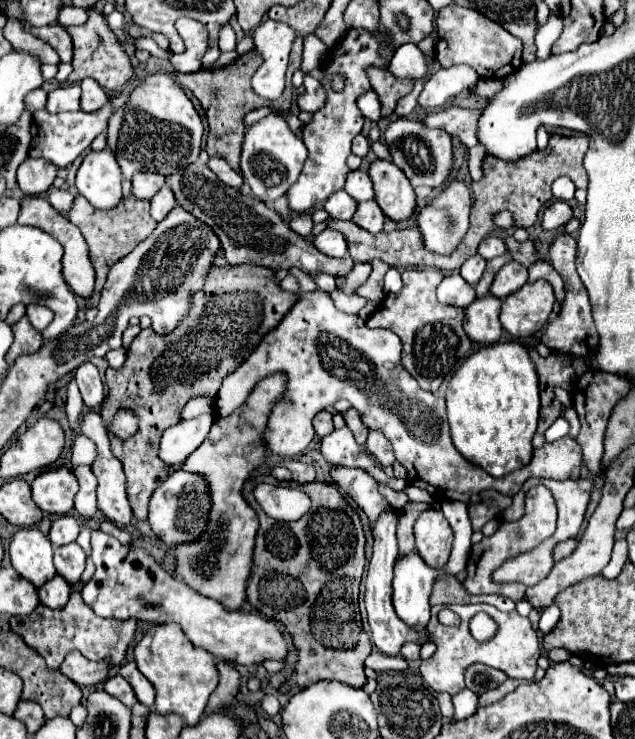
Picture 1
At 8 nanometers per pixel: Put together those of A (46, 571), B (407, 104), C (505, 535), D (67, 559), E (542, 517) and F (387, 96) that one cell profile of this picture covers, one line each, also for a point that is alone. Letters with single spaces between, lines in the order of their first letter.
A
B
C E
D
F

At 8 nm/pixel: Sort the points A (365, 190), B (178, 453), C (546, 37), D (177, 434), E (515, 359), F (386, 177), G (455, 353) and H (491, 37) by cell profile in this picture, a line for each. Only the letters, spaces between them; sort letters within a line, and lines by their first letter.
A
B D
C
E
F
G
H

